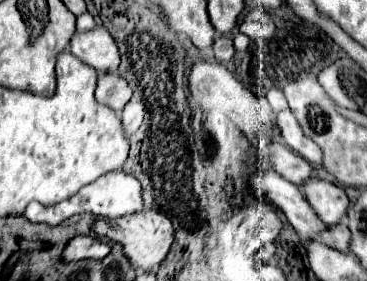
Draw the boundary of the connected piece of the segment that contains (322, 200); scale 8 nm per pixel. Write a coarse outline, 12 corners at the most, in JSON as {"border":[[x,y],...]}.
{"border":[[309,179],[301,191],[327,225],[347,215],[343,187]]}

